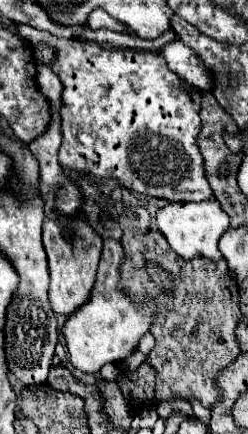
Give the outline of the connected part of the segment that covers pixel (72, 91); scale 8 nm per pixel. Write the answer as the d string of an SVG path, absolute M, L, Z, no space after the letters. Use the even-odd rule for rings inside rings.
M17 23L17 33L33 45L45 43L55 49L55 59L49 67L63 83L63 145L59 149L59 161L65 169L95 179L117 179L131 191L167 201L203 201L211 197L211 187L203 173L203 159L195 143L201 131L201 93L171 73L159 55L151 51L105 49L97 43L83 43L77 39L59 39L49 31L25 23Z

